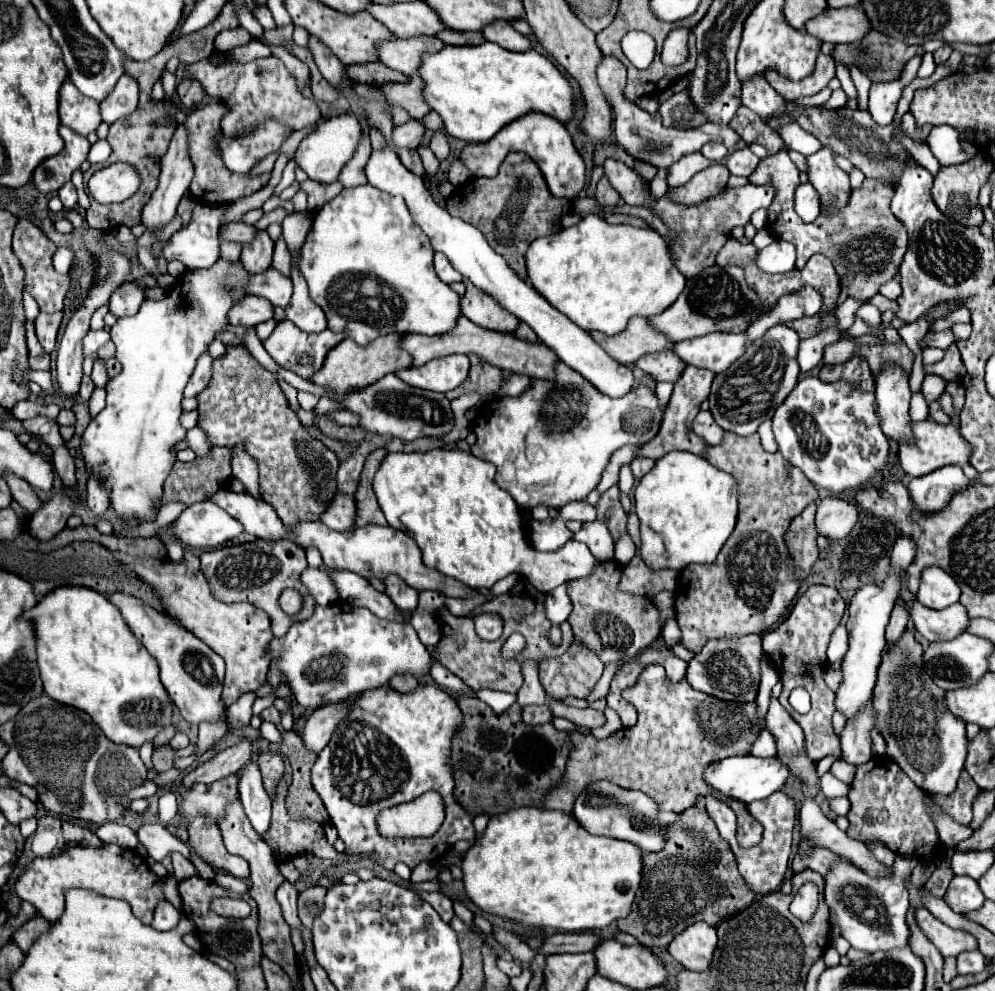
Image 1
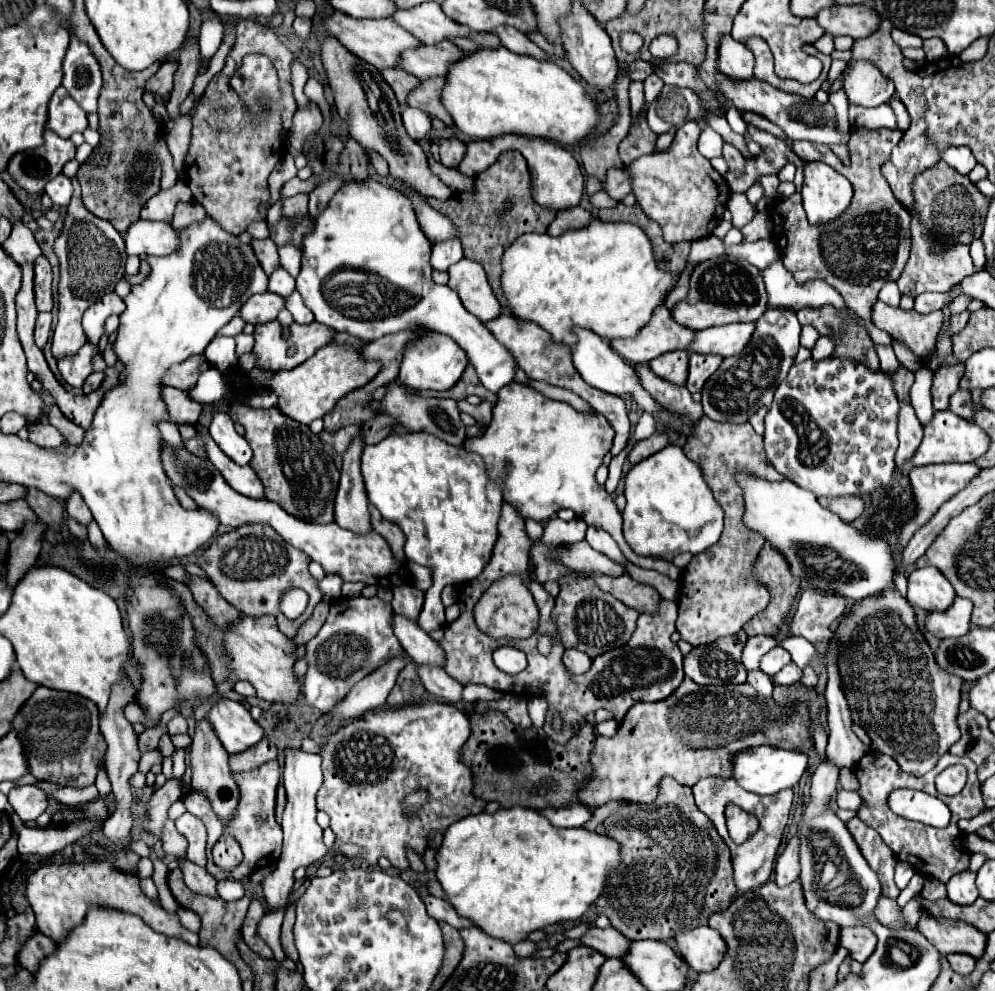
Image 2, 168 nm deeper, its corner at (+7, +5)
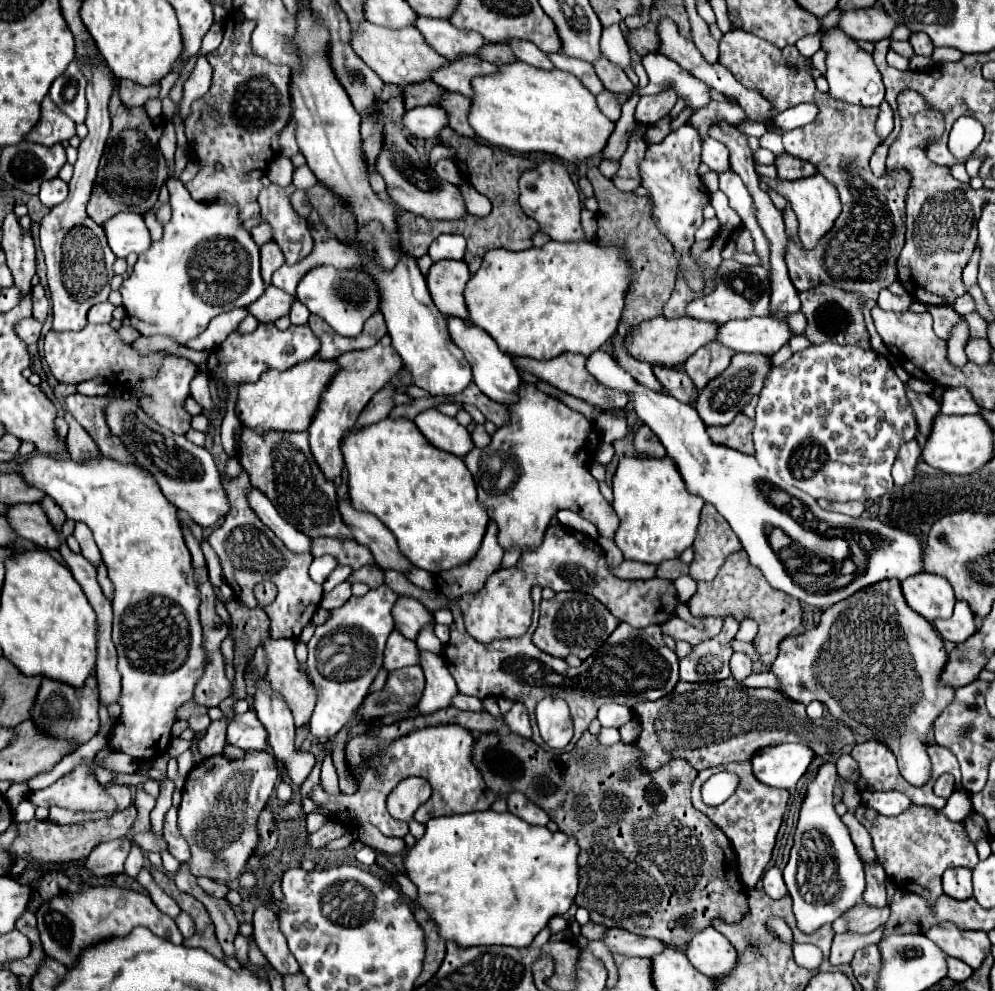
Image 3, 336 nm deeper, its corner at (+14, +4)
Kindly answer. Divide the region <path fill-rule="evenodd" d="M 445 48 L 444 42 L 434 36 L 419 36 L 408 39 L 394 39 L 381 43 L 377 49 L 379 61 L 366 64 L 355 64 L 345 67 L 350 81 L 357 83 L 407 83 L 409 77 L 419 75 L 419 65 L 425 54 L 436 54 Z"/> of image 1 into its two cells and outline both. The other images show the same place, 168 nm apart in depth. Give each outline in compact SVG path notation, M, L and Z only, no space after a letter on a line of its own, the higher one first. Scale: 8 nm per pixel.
M434 36L397 38L377 47L379 62L409 77L419 75L423 55L436 54L443 48L444 42Z
M374 61L366 64L355 64L345 67L350 81L357 83L407 83L409 76L402 74L382 62Z

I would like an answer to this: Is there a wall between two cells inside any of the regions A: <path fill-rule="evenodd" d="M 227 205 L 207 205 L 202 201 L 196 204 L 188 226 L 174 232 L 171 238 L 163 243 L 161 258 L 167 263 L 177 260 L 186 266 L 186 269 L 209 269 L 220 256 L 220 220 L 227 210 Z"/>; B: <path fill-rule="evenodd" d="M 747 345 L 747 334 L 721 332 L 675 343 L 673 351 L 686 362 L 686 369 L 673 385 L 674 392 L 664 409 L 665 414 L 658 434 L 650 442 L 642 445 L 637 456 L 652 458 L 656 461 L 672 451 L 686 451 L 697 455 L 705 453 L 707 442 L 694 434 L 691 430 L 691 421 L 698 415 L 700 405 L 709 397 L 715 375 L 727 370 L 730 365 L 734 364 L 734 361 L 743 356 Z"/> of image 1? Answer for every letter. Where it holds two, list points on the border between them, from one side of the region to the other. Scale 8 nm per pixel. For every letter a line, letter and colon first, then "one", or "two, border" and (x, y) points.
A: one
B: two, border (687, 365), (691, 364), (707, 368), (715, 374)

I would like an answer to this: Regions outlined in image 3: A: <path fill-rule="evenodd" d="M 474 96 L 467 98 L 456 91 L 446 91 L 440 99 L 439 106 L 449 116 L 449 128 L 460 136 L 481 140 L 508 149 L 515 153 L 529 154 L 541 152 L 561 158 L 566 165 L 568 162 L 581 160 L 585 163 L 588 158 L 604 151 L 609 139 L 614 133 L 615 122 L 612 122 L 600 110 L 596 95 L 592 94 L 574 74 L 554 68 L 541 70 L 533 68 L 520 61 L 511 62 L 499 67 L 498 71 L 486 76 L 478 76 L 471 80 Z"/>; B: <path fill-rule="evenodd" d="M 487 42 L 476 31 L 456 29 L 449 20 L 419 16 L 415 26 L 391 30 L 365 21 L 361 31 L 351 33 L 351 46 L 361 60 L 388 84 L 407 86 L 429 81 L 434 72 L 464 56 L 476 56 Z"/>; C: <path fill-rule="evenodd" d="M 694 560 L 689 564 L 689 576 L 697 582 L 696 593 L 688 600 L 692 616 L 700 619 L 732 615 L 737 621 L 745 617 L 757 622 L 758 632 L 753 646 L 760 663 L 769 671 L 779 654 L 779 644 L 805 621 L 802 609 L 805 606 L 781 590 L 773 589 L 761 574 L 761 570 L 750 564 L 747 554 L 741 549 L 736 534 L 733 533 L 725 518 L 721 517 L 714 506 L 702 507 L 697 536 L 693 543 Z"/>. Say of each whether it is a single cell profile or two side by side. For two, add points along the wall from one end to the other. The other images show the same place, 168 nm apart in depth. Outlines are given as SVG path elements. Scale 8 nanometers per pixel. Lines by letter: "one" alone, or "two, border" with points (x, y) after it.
A: two, border (471, 98), (467, 122), (476, 137)
B: two, border (415, 26), (423, 37), (449, 61)
C: two, border (740, 549), (733, 551), (724, 559), (711, 580), (698, 581)

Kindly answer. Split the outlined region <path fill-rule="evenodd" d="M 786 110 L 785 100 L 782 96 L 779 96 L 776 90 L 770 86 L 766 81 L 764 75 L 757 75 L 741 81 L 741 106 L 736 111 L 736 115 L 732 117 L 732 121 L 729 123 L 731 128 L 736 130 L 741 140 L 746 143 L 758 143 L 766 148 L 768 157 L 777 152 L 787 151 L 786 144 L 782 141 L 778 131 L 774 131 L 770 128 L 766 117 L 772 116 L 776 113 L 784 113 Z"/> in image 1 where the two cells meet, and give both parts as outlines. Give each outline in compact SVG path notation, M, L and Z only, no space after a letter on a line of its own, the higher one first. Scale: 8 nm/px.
M764 75L741 81L741 105L764 119L786 110L785 100L770 86Z
M740 106L729 125L736 130L744 142L756 142L764 146L768 152L768 157L777 154L777 152L788 150L778 131L770 128L766 119L758 117L758 114L746 106Z

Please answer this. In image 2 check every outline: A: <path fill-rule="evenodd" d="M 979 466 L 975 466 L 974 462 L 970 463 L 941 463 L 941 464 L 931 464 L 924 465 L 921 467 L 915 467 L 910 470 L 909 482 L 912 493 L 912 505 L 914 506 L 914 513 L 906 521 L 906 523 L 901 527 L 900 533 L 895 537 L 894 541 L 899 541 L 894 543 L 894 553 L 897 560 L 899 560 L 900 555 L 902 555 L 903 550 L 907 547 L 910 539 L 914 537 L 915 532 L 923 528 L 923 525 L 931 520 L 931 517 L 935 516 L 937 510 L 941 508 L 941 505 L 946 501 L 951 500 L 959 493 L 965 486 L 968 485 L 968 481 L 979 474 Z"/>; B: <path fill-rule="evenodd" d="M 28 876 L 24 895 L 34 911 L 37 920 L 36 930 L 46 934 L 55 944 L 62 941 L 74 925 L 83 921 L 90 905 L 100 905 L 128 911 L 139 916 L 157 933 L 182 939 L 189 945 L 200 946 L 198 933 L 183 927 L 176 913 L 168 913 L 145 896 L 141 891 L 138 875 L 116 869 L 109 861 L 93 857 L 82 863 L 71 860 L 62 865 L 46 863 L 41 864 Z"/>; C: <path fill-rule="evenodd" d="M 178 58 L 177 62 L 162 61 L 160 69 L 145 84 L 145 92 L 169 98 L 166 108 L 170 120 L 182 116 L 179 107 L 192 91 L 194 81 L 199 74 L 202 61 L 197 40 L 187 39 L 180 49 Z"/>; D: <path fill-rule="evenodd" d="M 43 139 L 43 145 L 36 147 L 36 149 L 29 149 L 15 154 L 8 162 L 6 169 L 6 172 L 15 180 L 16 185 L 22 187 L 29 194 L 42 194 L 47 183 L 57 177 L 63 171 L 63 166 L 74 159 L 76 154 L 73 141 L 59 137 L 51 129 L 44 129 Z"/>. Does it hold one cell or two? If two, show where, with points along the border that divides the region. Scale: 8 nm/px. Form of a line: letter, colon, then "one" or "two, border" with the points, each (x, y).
A: one
B: one
C: two, border (177, 61), (177, 69), (173, 76), (173, 85), (169, 96)
D: one

